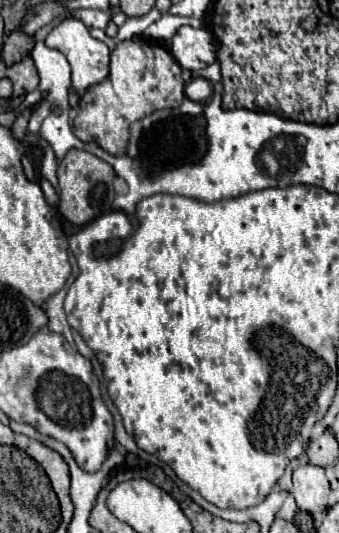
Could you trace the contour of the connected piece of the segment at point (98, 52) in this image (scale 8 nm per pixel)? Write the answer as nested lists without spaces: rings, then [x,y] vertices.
[[[63,19],[45,39],[47,47],[61,51],[71,63],[71,81],[77,93],[83,93],[87,87],[103,81],[109,73],[109,49],[103,41],[97,41],[89,35],[89,29],[77,19]]]

